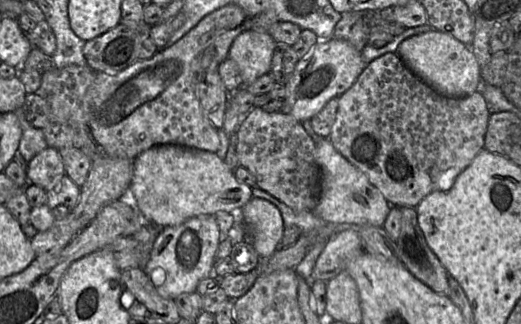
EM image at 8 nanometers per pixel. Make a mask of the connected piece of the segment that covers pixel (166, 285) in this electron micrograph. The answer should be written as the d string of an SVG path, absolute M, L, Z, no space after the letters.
M199 215L183 224L162 228L143 271L157 292L166 299L195 292L202 279L216 278L212 266L219 243L220 231L215 215Z

